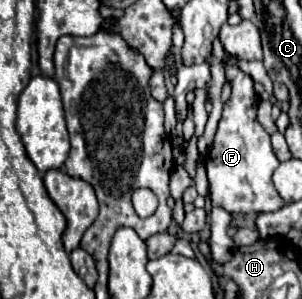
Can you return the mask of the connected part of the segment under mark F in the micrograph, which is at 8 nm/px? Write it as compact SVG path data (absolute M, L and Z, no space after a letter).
M226 67L228 81L232 85L232 97L224 103L222 119L218 123L216 139L208 151L206 167L210 181L210 201L226 209L228 213L262 213L262 211L278 211L286 203L278 197L278 191L272 185L272 173L280 165L276 159L270 135L256 119L258 97L254 91L254 81L236 67Z

